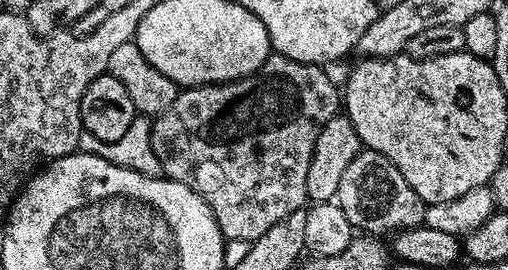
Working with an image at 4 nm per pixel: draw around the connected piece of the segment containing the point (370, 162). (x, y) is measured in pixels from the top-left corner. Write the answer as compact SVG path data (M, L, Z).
M362 149L347 165L347 171L343 173L343 179L339 181L339 189L335 196L338 207L343 209L347 221L358 232L382 236L383 231L396 233L403 227L416 227L425 216L426 204L407 185L403 173L395 169L395 165L387 157L383 157L378 151Z

